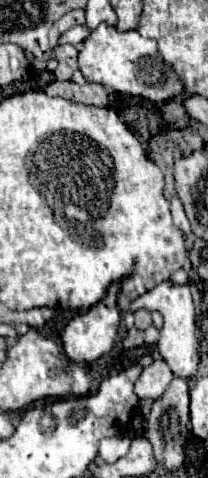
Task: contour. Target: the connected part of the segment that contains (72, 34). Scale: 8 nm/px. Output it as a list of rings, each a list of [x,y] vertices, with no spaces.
[[[78,25],[78,27],[72,27],[72,29],[68,29],[66,33],[62,33],[62,35],[60,35],[60,39],[58,39],[58,45],[64,45],[64,43],[78,45],[78,43],[82,43],[82,37],[86,37],[86,33],[90,33],[90,29],[82,27],[82,25]]]

